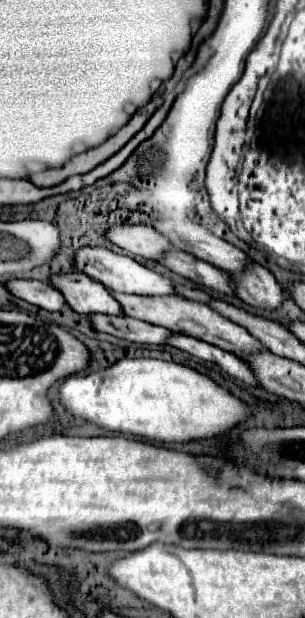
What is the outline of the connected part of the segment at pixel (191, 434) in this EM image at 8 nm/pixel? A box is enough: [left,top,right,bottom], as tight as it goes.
[59,358,249,442]

